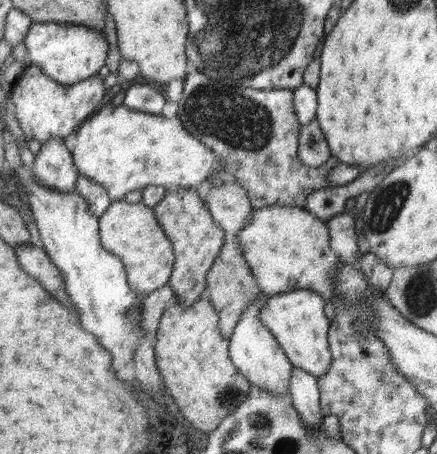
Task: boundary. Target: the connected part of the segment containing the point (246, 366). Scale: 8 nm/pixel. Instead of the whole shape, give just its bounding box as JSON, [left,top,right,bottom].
[228,294,294,396]

